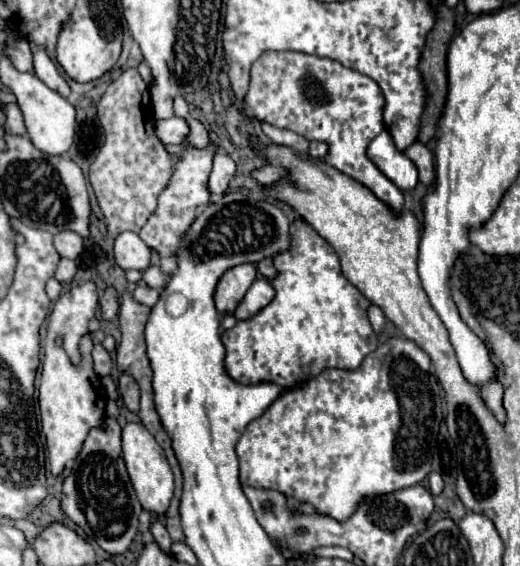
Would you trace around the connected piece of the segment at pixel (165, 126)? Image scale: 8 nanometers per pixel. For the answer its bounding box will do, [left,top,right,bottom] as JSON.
[156,116,190,144]

